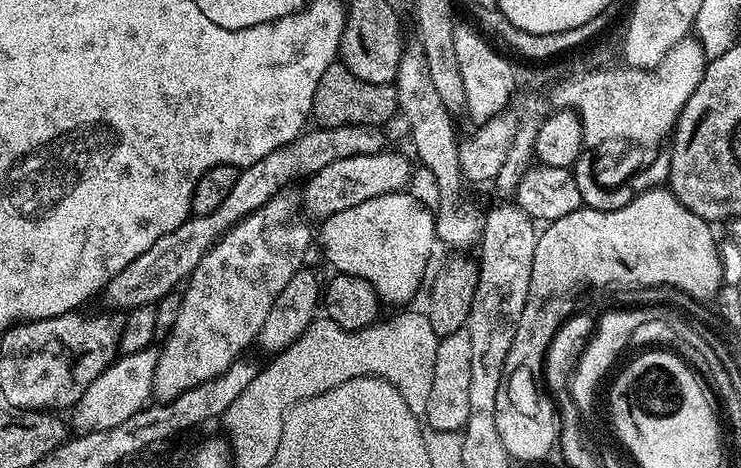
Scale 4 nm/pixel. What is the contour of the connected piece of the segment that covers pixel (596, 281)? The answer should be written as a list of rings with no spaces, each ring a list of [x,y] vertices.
[[[667,187],[652,188],[648,192],[637,192],[633,195],[630,202],[626,202],[626,206],[622,206],[618,210],[594,210],[593,208],[585,208],[581,206],[578,210],[574,210],[574,214],[566,214],[566,218],[558,218],[551,221],[547,225],[548,228],[539,233],[536,237],[536,245],[534,246],[534,266],[530,266],[530,290],[526,294],[526,306],[522,306],[522,318],[518,318],[518,330],[514,330],[514,342],[510,342],[510,354],[506,354],[506,362],[504,365],[508,367],[508,372],[512,372],[512,368],[532,368],[532,376],[536,376],[536,388],[545,391],[545,361],[544,354],[547,352],[550,342],[554,338],[554,334],[563,326],[564,321],[577,311],[576,299],[583,294],[587,288],[600,288],[603,284],[648,284],[647,286],[667,286],[669,288],[677,288],[682,290],[686,295],[694,297],[694,299],[707,302],[715,297],[716,293],[722,287],[722,281],[725,279],[724,268],[720,265],[720,252],[716,249],[716,240],[712,237],[713,225],[707,220],[698,218],[698,214],[694,214],[690,210],[686,210],[686,206],[682,206],[682,202],[678,202],[678,198]]]

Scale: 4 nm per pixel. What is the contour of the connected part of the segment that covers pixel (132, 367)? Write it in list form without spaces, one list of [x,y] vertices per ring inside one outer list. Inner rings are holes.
[[[153,346],[143,348],[134,354],[120,354],[111,366],[90,386],[86,386],[86,394],[71,409],[70,424],[77,433],[94,430],[110,430],[110,426],[119,426],[134,414],[138,414],[153,399],[155,382],[155,366],[158,365],[160,348]],[[76,427],[76,428],[75,428]]]

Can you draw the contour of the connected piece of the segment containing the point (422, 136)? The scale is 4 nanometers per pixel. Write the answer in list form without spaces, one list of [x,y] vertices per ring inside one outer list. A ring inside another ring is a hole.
[[[412,42],[405,47],[402,58],[398,62],[398,74],[394,83],[398,94],[398,102],[400,103],[399,115],[404,116],[409,130],[412,131],[412,144],[416,147],[417,156],[415,156],[415,159],[417,161],[420,159],[424,163],[425,170],[432,175],[432,180],[436,183],[437,190],[440,191],[440,205],[435,205],[434,208],[437,241],[443,247],[445,244],[448,248],[456,248],[452,250],[475,249],[482,235],[482,212],[479,212],[466,197],[460,196],[460,191],[466,187],[466,181],[460,169],[458,135],[456,136],[456,128],[452,125],[454,116],[453,113],[446,110],[446,106],[442,106],[442,98],[438,98],[438,90],[430,79],[430,70],[426,66],[426,54],[422,50],[420,43]]]

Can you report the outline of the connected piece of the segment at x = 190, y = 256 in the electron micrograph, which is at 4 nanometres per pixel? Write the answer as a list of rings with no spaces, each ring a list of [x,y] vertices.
[[[347,124],[338,128],[316,126],[313,129],[313,132],[301,132],[298,138],[294,138],[286,146],[275,148],[273,152],[266,154],[266,158],[254,162],[249,168],[241,168],[238,182],[234,182],[226,202],[222,202],[222,206],[218,206],[214,214],[192,216],[184,220],[182,226],[170,230],[170,234],[162,234],[162,238],[158,238],[158,242],[154,242],[150,250],[138,254],[138,258],[134,258],[134,262],[130,262],[126,270],[118,270],[118,274],[114,274],[114,278],[110,278],[110,282],[104,287],[103,295],[108,296],[112,303],[109,305],[116,310],[156,305],[166,294],[177,291],[188,280],[203,256],[225,232],[231,231],[240,220],[287,189],[292,184],[291,180],[298,176],[312,176],[322,170],[322,166],[330,166],[330,162],[338,162],[341,158],[378,154],[386,148],[385,129],[374,124]]]

